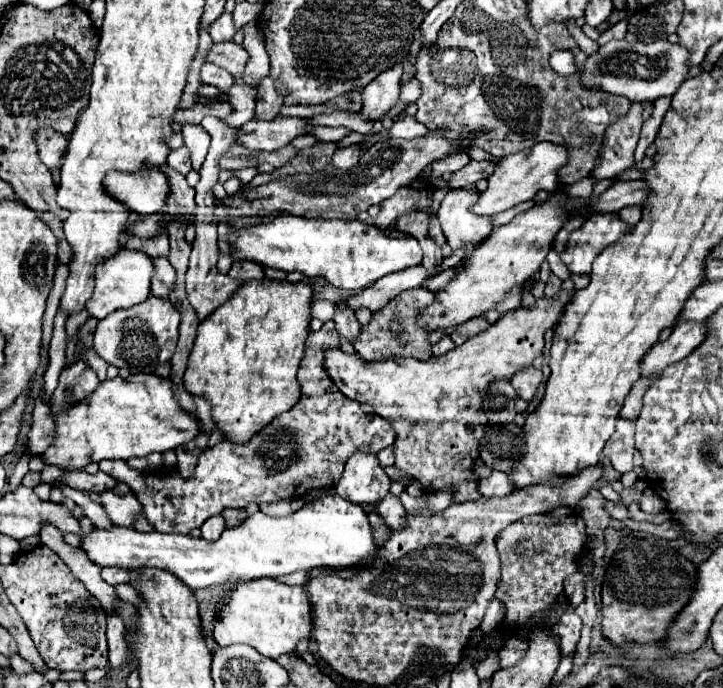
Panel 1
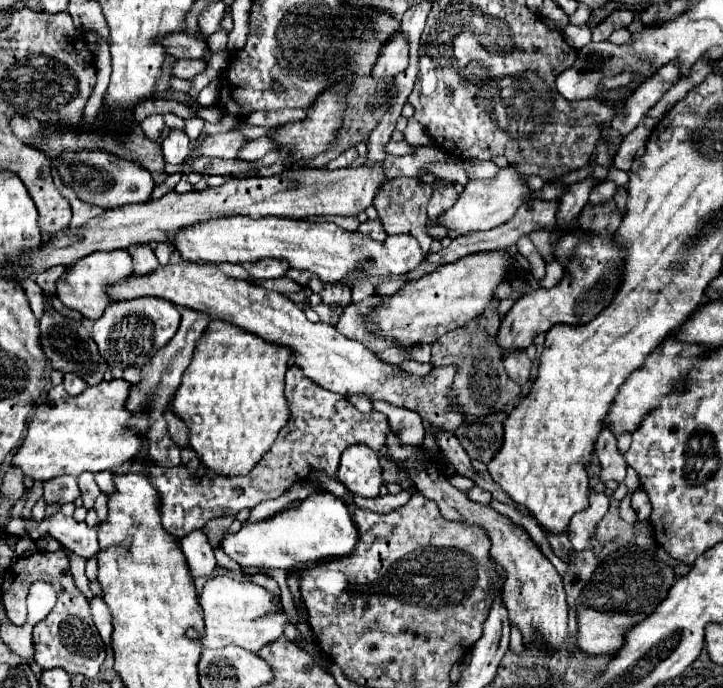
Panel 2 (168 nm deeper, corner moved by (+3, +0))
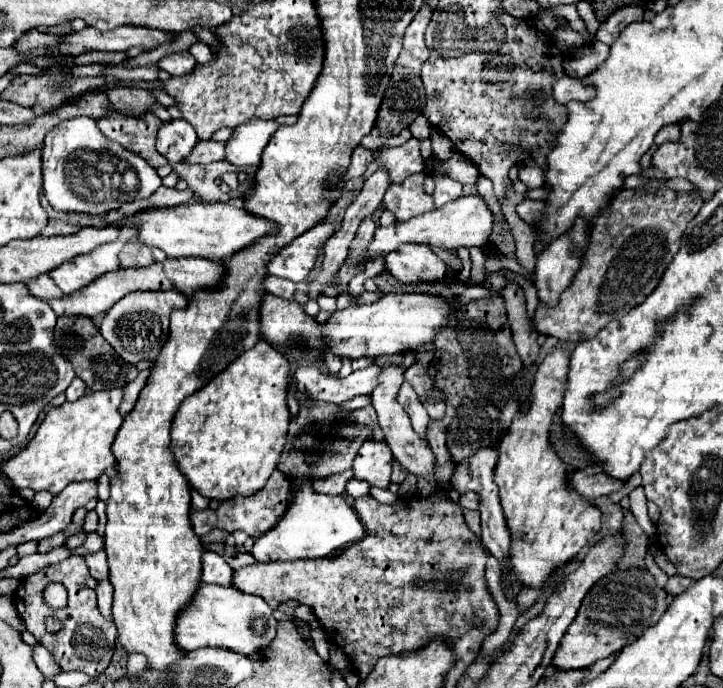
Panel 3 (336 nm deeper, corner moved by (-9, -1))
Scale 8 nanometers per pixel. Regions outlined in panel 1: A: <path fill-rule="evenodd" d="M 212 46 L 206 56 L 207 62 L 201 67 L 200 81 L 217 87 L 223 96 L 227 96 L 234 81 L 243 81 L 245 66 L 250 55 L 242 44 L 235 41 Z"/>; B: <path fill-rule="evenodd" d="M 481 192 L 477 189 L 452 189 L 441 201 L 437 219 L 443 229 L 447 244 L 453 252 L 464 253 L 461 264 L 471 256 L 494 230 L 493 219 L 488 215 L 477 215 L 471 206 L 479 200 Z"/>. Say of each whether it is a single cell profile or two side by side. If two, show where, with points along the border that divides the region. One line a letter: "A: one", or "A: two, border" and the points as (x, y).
A: two, border (207, 62), (221, 66), (236, 79)
B: one

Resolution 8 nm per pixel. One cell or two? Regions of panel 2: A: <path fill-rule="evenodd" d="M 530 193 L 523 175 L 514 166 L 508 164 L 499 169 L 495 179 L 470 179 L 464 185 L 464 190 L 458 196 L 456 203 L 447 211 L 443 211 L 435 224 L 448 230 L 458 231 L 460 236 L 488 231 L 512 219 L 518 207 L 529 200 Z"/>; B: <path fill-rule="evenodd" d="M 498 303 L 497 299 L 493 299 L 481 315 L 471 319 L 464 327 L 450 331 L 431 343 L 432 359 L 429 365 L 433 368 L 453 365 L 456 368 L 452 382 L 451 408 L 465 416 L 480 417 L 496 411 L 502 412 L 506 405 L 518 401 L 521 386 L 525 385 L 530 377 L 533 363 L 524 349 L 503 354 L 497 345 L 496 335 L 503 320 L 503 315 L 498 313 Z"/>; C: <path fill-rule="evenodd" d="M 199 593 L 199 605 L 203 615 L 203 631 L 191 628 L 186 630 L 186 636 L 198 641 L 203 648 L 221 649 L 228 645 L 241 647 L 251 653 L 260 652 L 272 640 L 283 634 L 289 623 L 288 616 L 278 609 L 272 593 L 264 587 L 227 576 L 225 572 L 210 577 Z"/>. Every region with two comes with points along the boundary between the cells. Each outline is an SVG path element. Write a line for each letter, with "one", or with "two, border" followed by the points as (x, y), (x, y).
A: one
B: two, border (503, 354), (502, 363), (505, 372), (520, 386)
C: one

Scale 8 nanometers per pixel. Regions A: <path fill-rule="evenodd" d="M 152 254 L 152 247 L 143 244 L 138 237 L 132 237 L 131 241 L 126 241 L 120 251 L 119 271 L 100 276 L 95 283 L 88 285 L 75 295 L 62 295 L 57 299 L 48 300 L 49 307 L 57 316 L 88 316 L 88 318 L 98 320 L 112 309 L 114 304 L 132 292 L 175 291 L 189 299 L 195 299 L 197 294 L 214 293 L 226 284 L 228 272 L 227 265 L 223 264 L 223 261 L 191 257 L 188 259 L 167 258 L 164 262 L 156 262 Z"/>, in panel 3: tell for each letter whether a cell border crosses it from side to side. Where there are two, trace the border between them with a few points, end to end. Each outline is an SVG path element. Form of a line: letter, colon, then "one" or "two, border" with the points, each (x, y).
A: two, border (155, 262), (144, 267), (121, 267)

